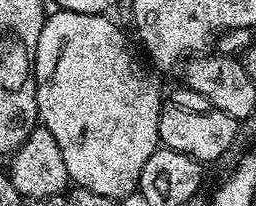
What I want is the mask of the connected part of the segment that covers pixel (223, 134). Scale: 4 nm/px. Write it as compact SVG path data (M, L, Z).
M187 88L167 91L164 103L160 105L158 132L160 141L174 152L186 152L191 158L197 158L205 164L215 164L222 152L234 140L238 131L238 120L234 116L226 116L222 108L214 108L202 92L194 92Z

